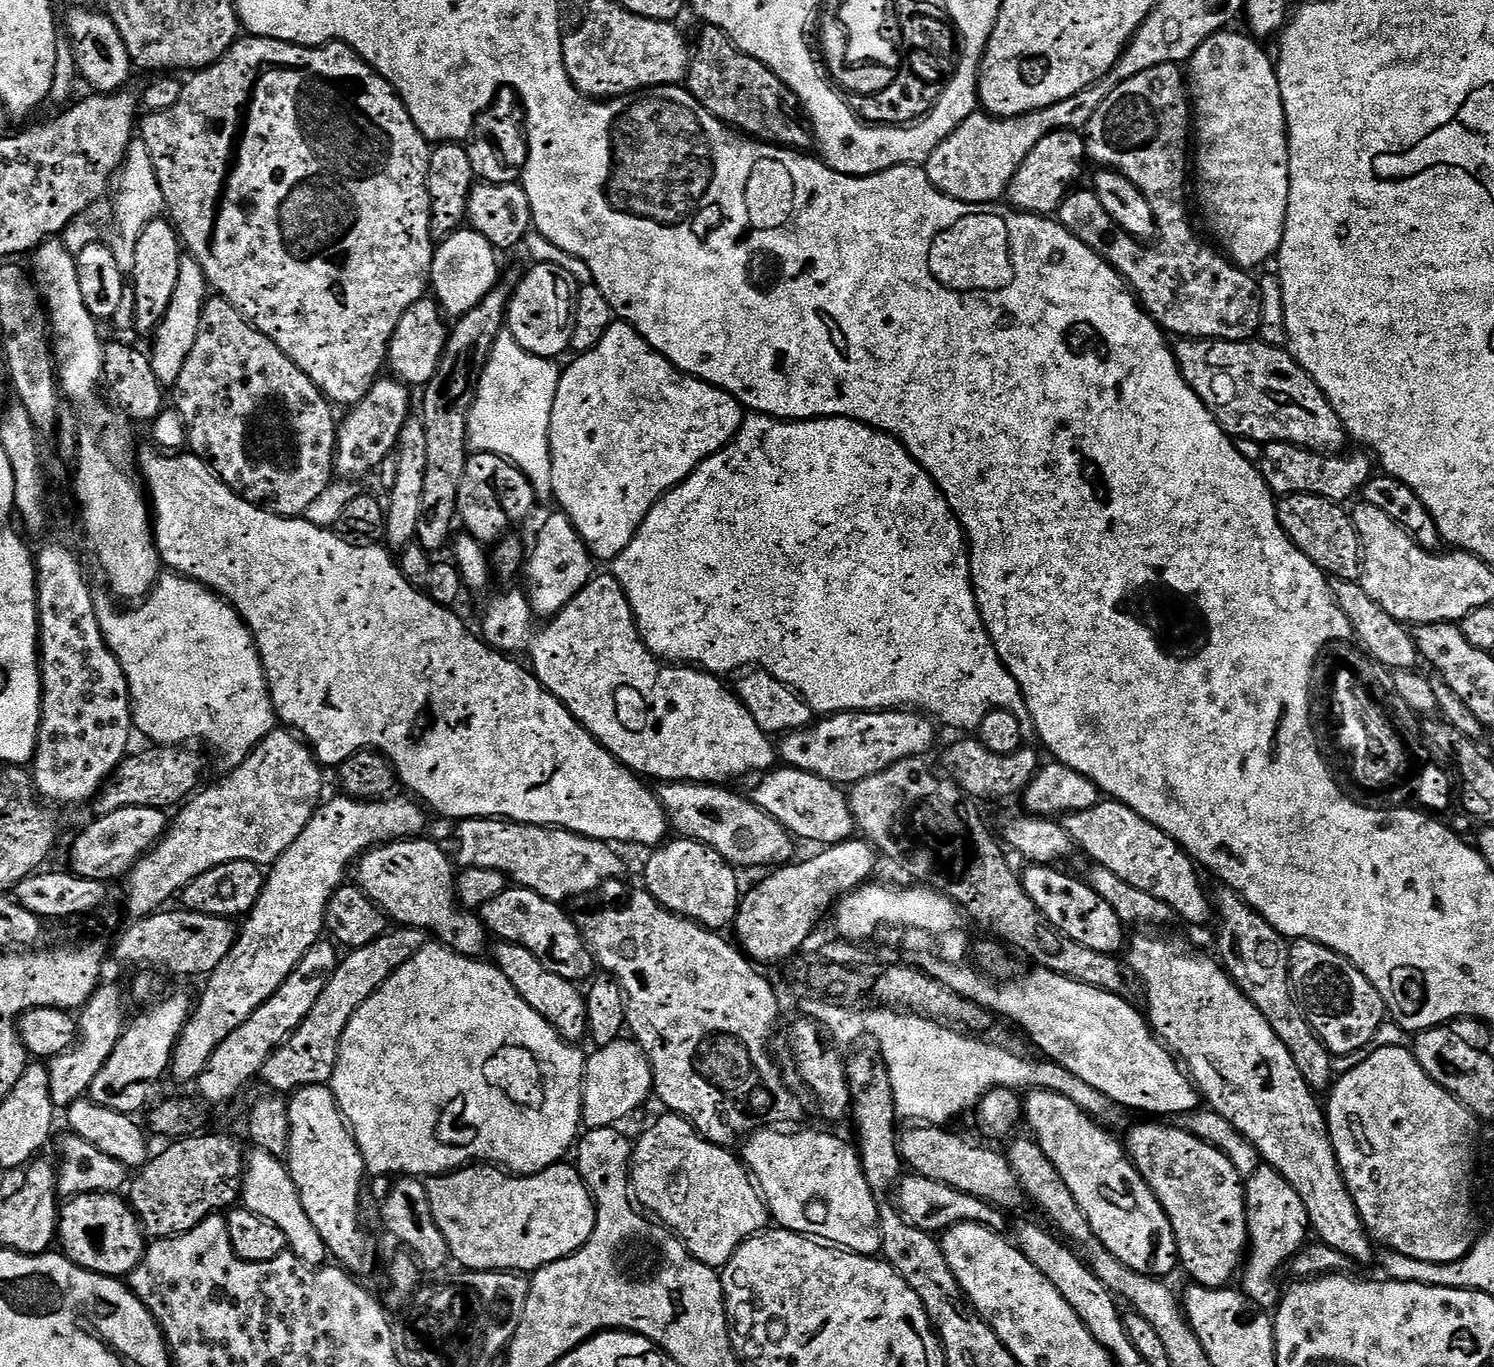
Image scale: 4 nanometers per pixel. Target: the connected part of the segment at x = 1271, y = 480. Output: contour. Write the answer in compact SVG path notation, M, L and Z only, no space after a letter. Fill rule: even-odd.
M1296 444L1263 445L1258 467L1260 477L1268 484L1273 497L1321 496L1327 500L1348 502L1352 495L1359 493L1374 475L1374 460L1367 451L1345 451L1343 454L1325 454L1300 448Z

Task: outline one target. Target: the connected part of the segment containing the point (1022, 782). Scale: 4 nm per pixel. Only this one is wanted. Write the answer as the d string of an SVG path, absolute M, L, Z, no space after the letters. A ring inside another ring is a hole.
M979 738L972 740L960 740L957 744L952 744L944 752L944 768L949 777L955 783L960 785L965 796L973 801L980 800L1008 800L1011 796L1019 797L1025 788L1030 786L1030 782L1040 773L1042 767L1042 759L1038 753L1032 749L1032 746L1025 746L1014 750L1014 754L996 754L994 750L986 747Z

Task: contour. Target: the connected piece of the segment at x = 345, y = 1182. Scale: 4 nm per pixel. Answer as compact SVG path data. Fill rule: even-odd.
M328 1084L306 1086L291 1093L288 1113L290 1146L286 1167L302 1198L302 1206L306 1206L306 1214L310 1214L310 1222L314 1222L318 1234L322 1234L331 1259L339 1267L365 1278L376 1268L376 1248L360 1225L360 1187L364 1184L366 1169L352 1129L340 1113Z

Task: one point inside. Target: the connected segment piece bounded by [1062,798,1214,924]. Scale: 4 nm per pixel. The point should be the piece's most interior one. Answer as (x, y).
(1110, 833)

